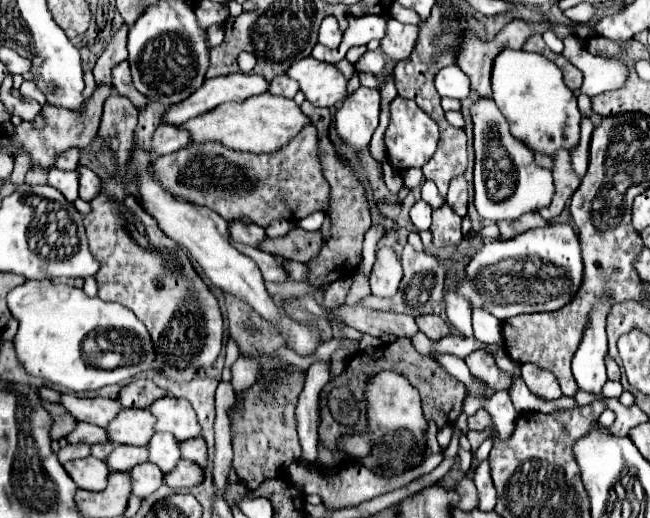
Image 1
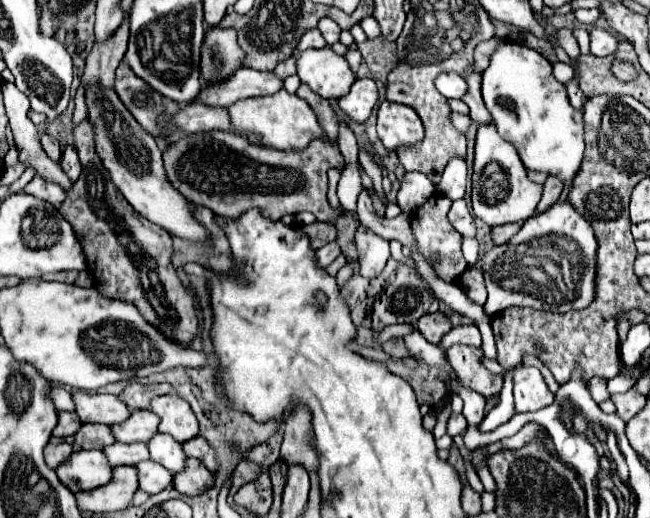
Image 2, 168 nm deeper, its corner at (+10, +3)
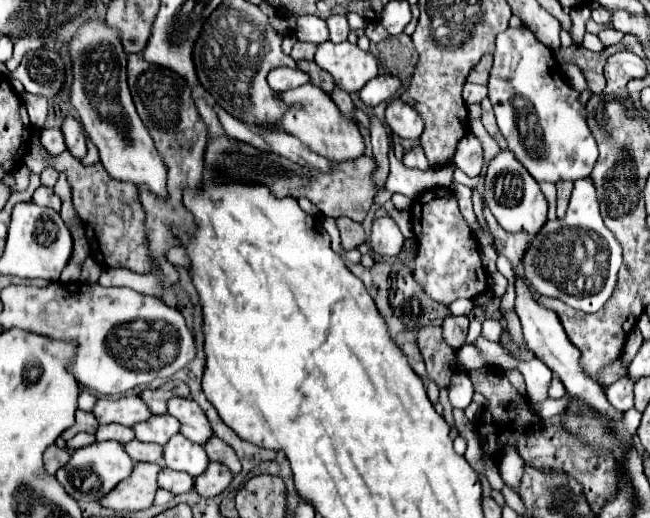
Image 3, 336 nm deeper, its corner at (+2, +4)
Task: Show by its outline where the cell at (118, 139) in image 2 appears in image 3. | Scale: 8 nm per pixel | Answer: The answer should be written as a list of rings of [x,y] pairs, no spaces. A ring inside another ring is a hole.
[[[93,18],[77,30],[77,34],[67,44],[67,52],[73,72],[69,100],[83,124],[85,134],[97,146],[103,168],[115,180],[137,186],[145,184],[157,196],[165,196],[167,168],[131,100],[127,86],[127,54],[119,32],[109,28],[105,20]]]

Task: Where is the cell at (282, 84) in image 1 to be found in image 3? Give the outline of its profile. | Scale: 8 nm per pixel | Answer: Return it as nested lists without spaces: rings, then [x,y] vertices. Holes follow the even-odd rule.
[[[295,42],[293,50],[291,50],[291,56],[293,60],[313,60],[315,56],[315,50],[317,50],[317,44],[309,44],[309,42]]]

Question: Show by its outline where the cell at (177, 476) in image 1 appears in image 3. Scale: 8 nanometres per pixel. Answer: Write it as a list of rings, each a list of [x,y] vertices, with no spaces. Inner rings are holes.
[[[211,462],[207,472],[195,478],[195,490],[205,498],[213,498],[223,490],[227,490],[231,480],[233,480],[233,472],[229,472],[229,468],[225,468],[223,464]]]

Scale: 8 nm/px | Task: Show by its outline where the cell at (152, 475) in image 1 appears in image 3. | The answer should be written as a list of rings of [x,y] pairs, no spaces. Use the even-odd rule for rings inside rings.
[[[163,468],[159,472],[157,482],[159,482],[159,488],[169,490],[171,494],[183,494],[193,490],[193,478],[185,472],[173,472],[171,468]]]

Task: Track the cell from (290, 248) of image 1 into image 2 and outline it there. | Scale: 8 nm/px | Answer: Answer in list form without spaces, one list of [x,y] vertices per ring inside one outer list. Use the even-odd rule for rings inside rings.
[[[315,221],[311,225],[303,225],[301,231],[309,237],[311,249],[319,249],[319,247],[331,243],[335,239],[335,233],[337,233],[331,223],[321,223],[321,221]]]

